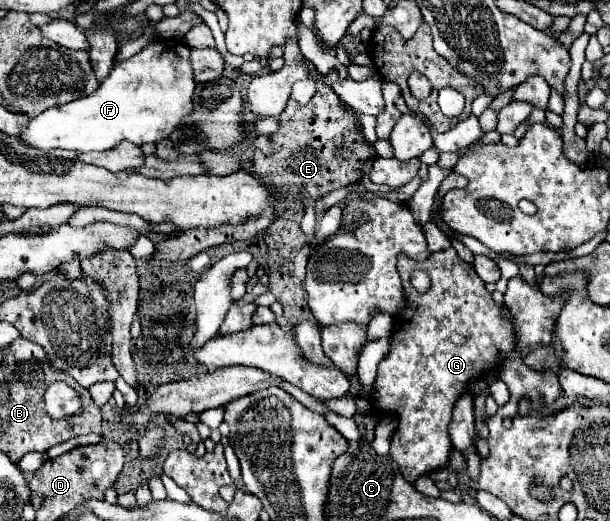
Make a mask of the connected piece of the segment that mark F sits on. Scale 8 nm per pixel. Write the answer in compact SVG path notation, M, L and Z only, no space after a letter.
M161 40L151 42L135 56L115 64L111 74L99 88L63 106L49 108L29 120L27 128L19 132L23 144L39 150L111 150L119 142L129 140L137 146L145 142L161 142L171 136L183 116L191 114L193 108L193 70L189 62L189 48L179 42L165 42L161 52Z

